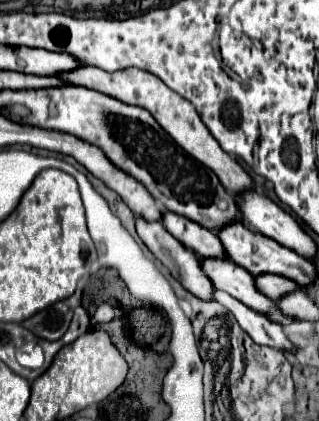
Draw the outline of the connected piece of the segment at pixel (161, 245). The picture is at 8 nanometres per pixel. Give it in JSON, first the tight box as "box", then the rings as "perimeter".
{"box":[134,215,212,299],"perimeter":[[[140,215],[134,217],[136,231],[144,245],[154,253],[154,257],[172,273],[174,279],[182,283],[184,289],[192,291],[200,299],[212,299],[212,283],[200,271],[200,263],[188,247],[174,239],[160,221],[146,221]]]}

